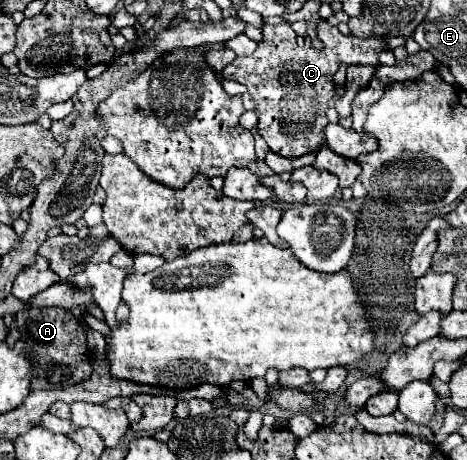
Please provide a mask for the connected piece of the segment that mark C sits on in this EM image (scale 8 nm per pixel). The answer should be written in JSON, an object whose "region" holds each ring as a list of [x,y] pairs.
{"region":[[[323,19],[317,25],[317,35],[325,43],[323,51],[315,51],[309,37],[303,37],[303,45],[299,45],[291,23],[263,25],[263,41],[255,53],[237,57],[221,73],[225,79],[235,79],[247,85],[259,117],[259,135],[283,157],[299,157],[321,147],[323,129],[327,125],[325,111],[329,99],[335,95],[333,75],[339,71],[339,65],[371,65],[373,69],[379,69],[379,55],[389,49],[383,37],[361,39],[343,35]]]}

